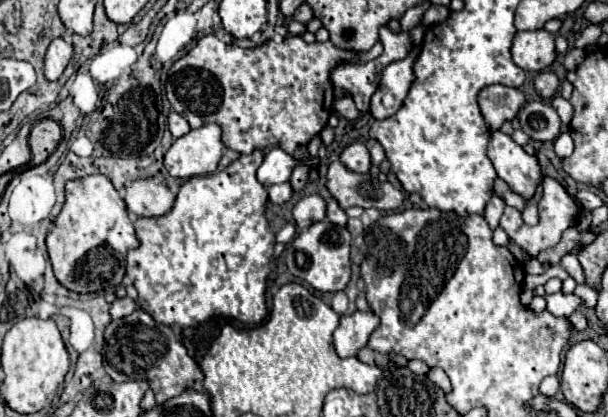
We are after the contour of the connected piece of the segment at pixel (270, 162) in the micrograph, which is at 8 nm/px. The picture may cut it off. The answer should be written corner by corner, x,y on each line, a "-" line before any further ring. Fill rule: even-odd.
270,147
264,155
264,163
258,169
258,181
264,187
270,187
274,183
286,183
292,175
296,161
292,155
284,153
280,147

